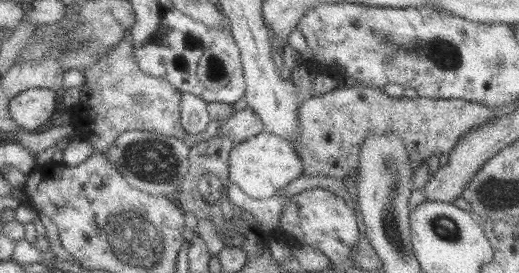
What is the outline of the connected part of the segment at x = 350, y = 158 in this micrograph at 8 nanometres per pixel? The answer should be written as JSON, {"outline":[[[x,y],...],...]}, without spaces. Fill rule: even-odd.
{"outline":[[[361,85],[351,88],[335,88],[319,96],[304,97],[299,106],[299,129],[297,135],[290,136],[289,142],[303,161],[304,173],[313,176],[332,176],[342,181],[347,176],[357,176],[359,166],[359,151],[363,141],[371,135],[383,135],[387,133],[401,136],[402,143],[409,151],[409,158],[414,168],[424,161],[429,160],[432,154],[449,156],[450,150],[469,134],[473,128],[491,124],[496,118],[497,106],[489,107],[481,103],[463,99],[436,99],[417,97],[391,97],[383,88],[362,87]]]}

